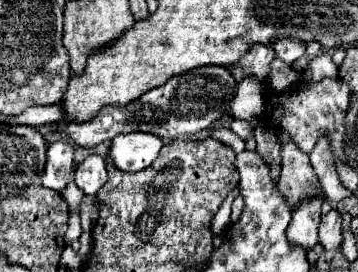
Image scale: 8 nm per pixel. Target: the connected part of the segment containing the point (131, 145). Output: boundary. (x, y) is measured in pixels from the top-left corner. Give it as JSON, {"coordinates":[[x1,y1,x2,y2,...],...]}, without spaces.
{"coordinates":[[128,133,118,135,112,141,110,155,118,169,122,171,140,171,160,155,160,149,164,147,162,139,156,135,144,135,144,133]]}

